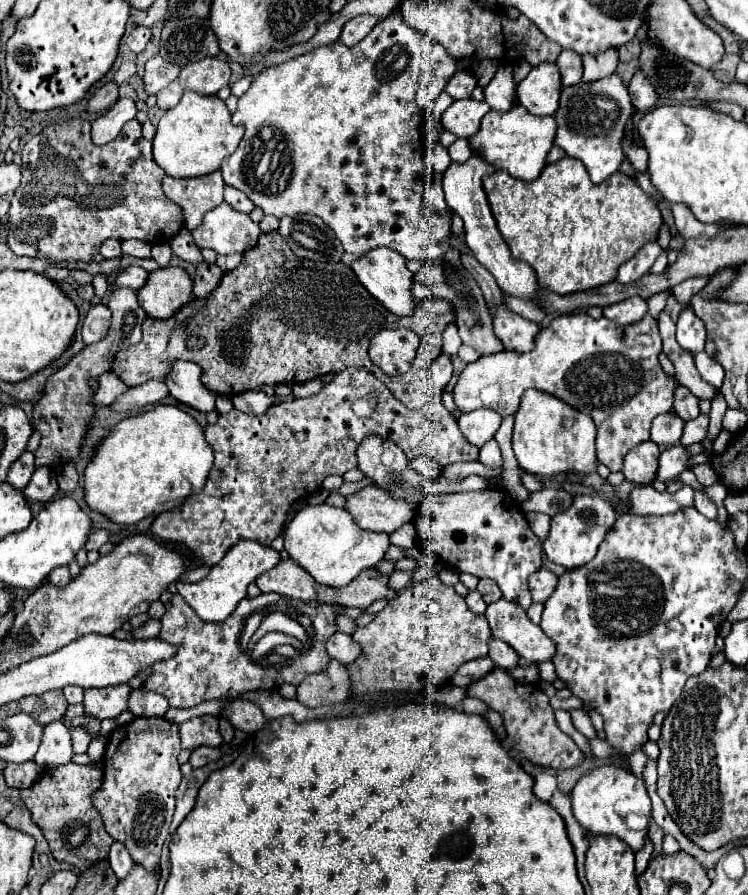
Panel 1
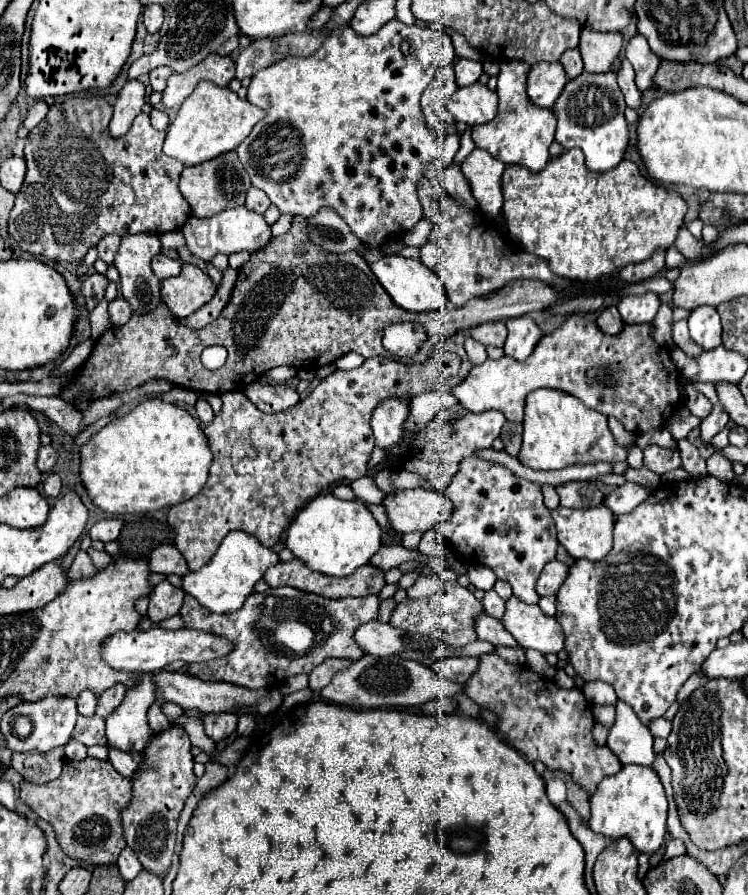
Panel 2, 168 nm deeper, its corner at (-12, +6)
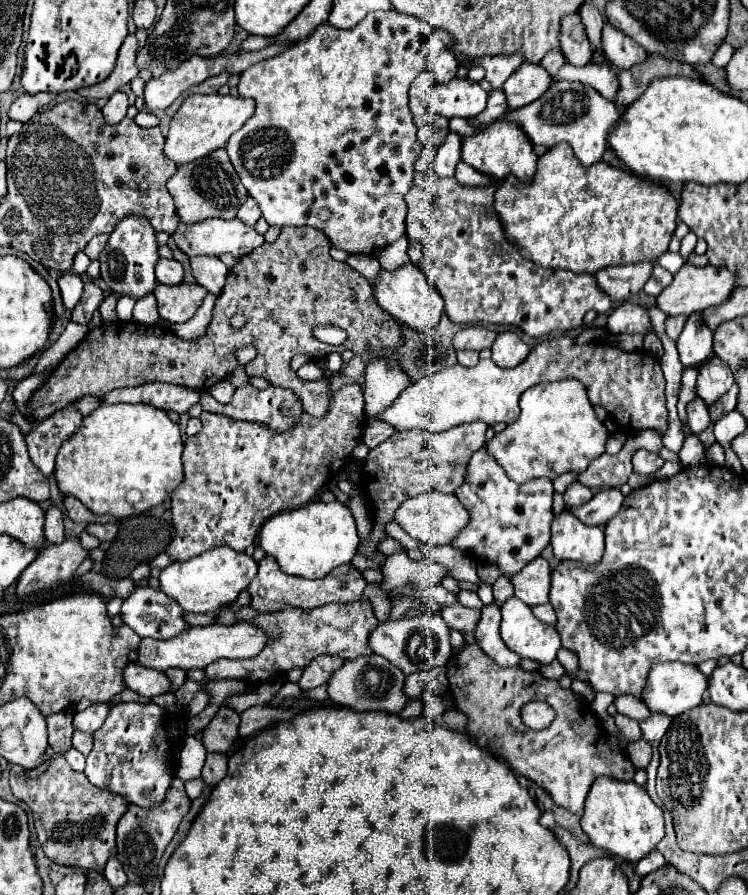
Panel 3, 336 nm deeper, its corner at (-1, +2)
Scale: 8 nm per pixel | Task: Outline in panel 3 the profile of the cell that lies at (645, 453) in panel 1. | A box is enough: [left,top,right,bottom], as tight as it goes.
[633,449,665,475]

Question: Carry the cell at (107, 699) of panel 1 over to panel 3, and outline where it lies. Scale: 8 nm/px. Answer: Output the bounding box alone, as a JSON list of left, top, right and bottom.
[73,703,109,733]

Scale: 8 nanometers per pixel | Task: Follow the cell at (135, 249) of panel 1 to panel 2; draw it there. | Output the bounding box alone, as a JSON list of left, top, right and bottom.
[114,233,162,313]

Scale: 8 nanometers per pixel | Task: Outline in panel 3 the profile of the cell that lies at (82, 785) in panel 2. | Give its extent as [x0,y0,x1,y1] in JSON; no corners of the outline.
[9,757,129,871]

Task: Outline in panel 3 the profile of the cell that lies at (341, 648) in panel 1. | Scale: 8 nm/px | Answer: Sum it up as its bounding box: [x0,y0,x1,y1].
[369,613,451,675]

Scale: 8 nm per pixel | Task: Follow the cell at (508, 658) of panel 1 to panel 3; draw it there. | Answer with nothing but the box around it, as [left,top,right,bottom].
[441,603,479,633]

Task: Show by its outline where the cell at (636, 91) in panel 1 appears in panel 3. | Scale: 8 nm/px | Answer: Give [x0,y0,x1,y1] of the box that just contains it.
[603,23,647,71]

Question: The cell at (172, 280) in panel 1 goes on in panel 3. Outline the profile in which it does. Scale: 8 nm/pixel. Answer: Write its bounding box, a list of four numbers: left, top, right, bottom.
[155,283,207,323]

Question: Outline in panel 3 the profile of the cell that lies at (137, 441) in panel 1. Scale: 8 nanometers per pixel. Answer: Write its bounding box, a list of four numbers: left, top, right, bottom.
[55,405,183,519]

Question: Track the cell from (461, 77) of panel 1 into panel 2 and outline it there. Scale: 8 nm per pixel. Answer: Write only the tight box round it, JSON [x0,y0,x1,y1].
[454,59,482,87]

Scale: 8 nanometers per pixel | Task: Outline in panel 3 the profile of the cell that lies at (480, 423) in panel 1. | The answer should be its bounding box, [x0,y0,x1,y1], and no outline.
[359,421,487,557]

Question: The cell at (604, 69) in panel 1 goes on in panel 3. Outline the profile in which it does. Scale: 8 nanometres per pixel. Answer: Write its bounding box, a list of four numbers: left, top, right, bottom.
[561,13,593,65]

